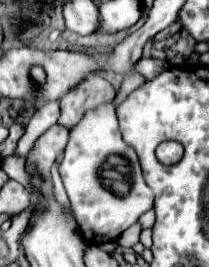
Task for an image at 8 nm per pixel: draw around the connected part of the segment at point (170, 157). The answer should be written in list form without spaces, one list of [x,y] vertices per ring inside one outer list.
[[[167,140],[162,142],[156,149],[156,157],[162,164],[175,164],[183,154],[183,146],[176,141]]]

